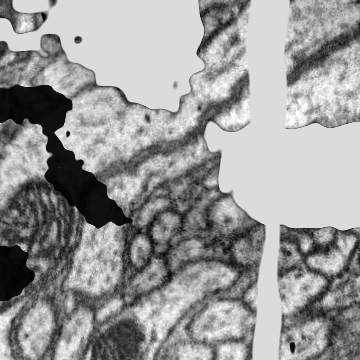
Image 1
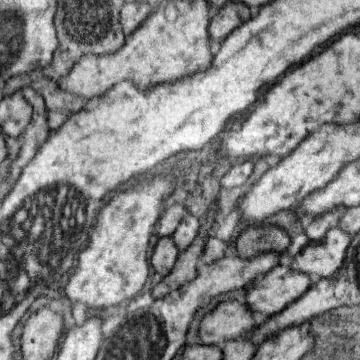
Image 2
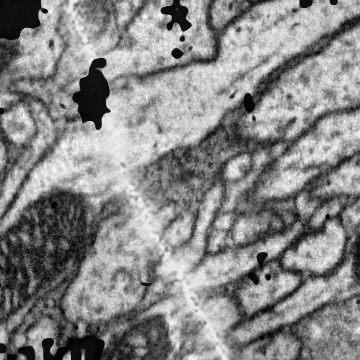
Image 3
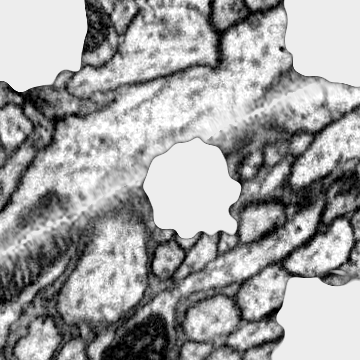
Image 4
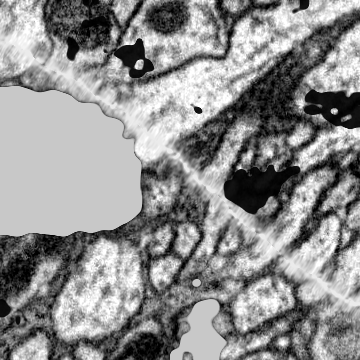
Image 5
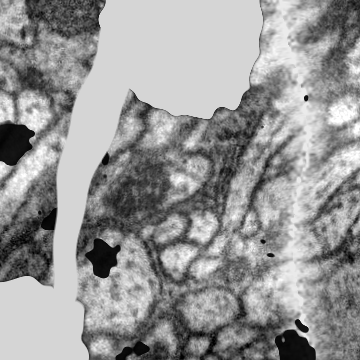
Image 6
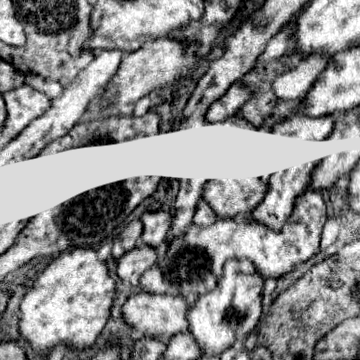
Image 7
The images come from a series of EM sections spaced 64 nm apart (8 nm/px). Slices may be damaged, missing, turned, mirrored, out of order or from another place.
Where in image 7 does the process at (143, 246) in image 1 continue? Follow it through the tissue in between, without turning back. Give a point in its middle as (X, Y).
(131, 265)

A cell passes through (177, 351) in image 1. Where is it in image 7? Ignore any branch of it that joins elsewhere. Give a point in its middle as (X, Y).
(149, 350)

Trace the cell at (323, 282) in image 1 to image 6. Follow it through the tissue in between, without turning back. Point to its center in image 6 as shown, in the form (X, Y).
(278, 296)

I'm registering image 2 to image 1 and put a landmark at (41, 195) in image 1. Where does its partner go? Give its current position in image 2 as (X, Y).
(54, 196)

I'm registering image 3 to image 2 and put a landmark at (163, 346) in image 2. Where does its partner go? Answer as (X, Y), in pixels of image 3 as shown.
(166, 351)

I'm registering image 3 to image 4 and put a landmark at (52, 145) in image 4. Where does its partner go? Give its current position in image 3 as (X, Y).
(61, 147)

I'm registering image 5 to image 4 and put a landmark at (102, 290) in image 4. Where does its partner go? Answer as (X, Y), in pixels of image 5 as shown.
(101, 296)

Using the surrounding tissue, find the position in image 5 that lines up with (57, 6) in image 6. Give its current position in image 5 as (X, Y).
(71, 23)

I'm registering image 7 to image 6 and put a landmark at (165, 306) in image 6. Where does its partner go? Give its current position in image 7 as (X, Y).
(122, 306)

